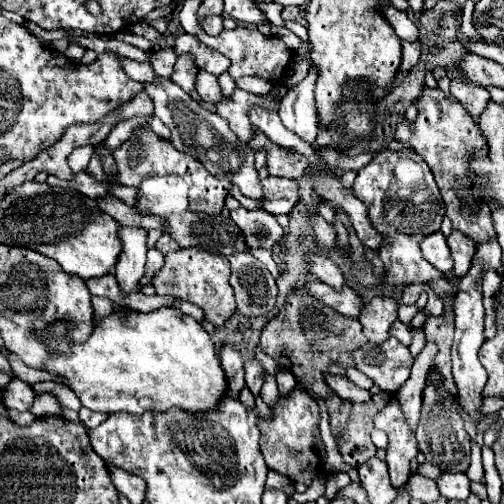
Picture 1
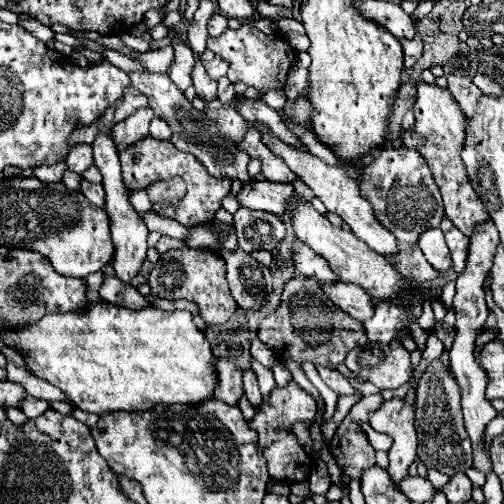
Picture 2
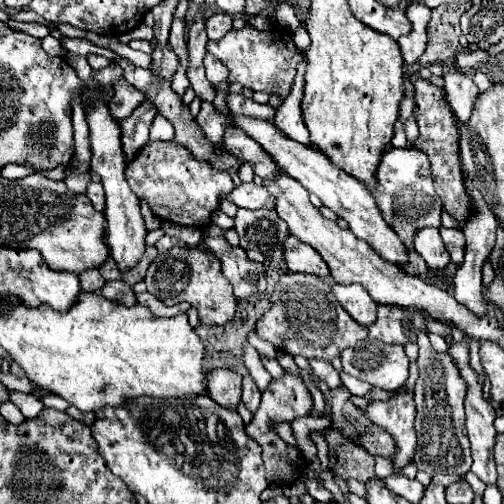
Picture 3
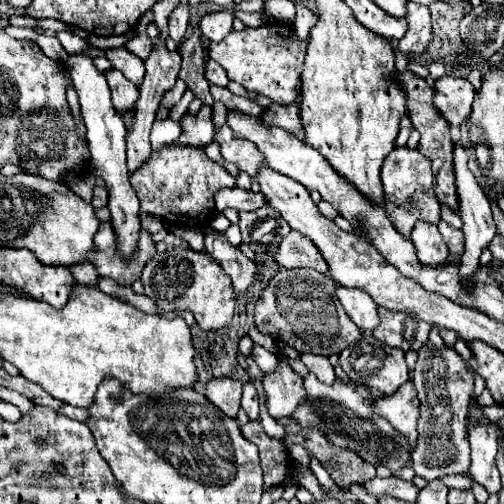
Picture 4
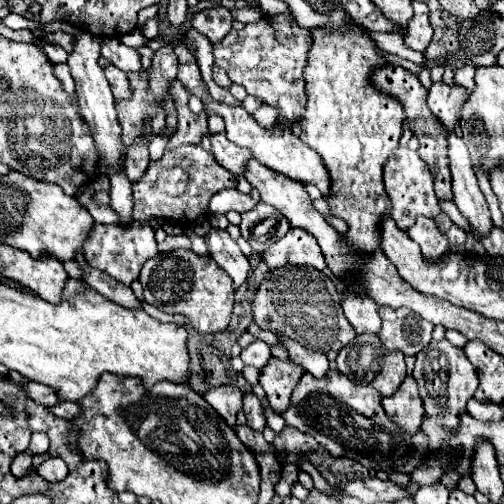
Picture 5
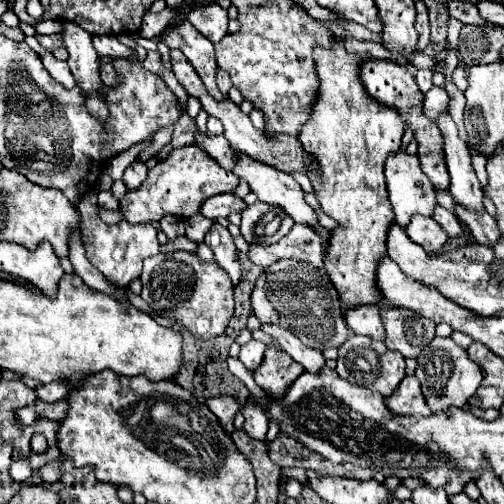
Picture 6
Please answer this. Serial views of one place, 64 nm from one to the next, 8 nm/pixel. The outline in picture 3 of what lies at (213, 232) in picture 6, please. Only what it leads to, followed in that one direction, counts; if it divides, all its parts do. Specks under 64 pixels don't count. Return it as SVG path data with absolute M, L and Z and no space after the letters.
M204 238L204 246L222 262L222 272L234 286L236 298L248 298L266 290L266 272L260 262L254 262L238 246L230 246L224 238Z

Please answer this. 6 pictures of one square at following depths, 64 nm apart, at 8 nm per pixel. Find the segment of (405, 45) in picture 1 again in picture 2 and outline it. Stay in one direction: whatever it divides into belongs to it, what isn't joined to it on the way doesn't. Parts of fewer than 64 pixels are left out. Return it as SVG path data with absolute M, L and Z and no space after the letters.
M416 34L412 40L400 40L404 48L404 64L416 64L416 60L422 56L422 40L420 34Z

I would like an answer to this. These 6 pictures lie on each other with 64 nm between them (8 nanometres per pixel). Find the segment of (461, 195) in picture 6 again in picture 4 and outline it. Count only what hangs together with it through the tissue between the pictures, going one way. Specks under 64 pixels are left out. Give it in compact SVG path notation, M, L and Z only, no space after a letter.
M456 144L454 148L454 176L456 176L456 192L460 196L460 218L464 222L462 226L462 232L466 236L466 250L464 254L460 256L460 274L464 278L472 278L480 266L478 258L482 254L482 250L492 242L494 234L496 234L496 224L494 224L494 218L492 218L492 212L490 212L490 202L488 198L484 196L480 184L476 182L474 174L468 170L468 156L464 152L464 148L460 144Z

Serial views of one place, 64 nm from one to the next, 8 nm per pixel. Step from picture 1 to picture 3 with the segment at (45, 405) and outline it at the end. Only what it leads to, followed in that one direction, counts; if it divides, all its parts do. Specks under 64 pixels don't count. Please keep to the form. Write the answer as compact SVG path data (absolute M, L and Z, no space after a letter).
M12 392L8 396L12 400L12 404L16 404L20 408L20 412L26 418L34 418L40 414L40 410L44 408L44 404L40 404L40 400L34 400L30 394L22 394L22 392Z

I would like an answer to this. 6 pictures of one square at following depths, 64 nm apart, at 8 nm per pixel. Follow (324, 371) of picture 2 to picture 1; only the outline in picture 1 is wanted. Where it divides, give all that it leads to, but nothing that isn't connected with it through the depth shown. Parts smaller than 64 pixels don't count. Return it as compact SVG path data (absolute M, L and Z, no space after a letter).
M324 376L324 380L328 380L328 386L332 388L332 392L336 392L340 398L350 400L350 402L366 402L372 398L372 394L364 388L358 388L356 384L352 384L348 378L344 376Z

